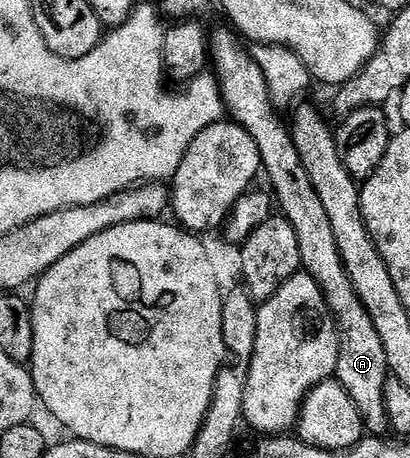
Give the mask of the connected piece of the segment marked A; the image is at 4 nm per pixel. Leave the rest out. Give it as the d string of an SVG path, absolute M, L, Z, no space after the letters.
M220 32L210 40L210 64L216 67L214 75L220 85L220 93L224 95L225 109L231 119L246 129L254 140L261 155L263 175L268 175L272 183L275 203L290 226L294 226L294 234L298 236L300 267L318 282L324 301L336 318L340 349L335 379L348 391L365 421L369 425L376 424L380 418L382 420L385 411L384 384L390 379L382 338L378 338L378 330L374 330L374 322L366 306L362 306L354 290L354 282L350 282L350 274L346 274L338 242L334 242L334 228L330 226L330 218L322 207L322 200L318 198L318 190L314 190L314 182L310 182L310 174L306 174L302 166L302 158L298 158L291 131L275 112L277 109L274 107L270 80L264 77L255 58L236 41L237 33L232 32Z

